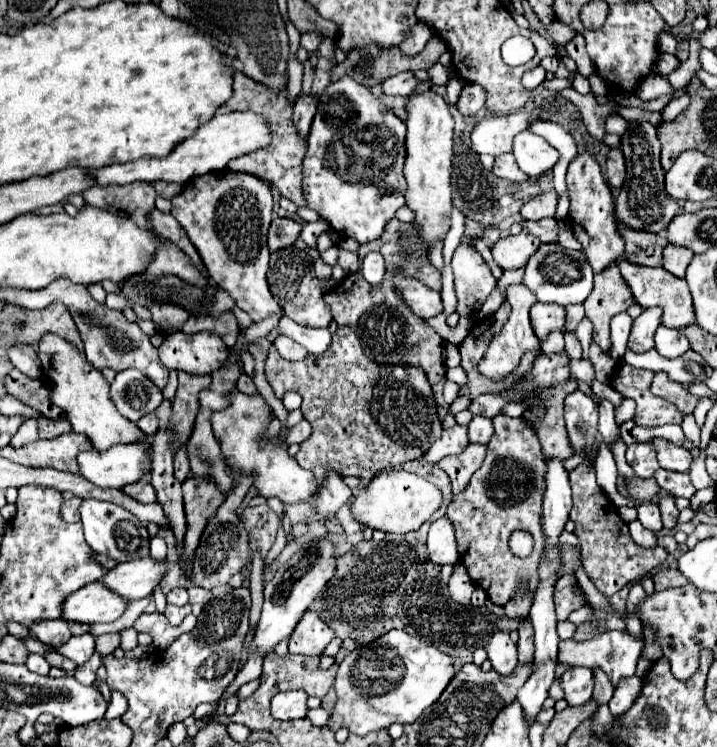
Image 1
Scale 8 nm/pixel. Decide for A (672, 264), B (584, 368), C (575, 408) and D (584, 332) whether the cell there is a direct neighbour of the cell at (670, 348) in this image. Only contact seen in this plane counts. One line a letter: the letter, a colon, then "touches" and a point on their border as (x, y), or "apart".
A: apart
B: apart
C: apart
D: apart

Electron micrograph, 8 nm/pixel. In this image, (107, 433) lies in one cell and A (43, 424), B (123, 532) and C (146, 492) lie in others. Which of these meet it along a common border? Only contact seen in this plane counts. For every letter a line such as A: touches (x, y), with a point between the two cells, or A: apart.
A: touches (69, 423)
B: apart
C: apart

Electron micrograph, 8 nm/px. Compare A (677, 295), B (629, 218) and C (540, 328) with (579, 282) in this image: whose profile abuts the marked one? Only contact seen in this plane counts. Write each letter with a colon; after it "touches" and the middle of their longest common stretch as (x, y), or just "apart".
A: apart
B: apart
C: touches (552, 303)

